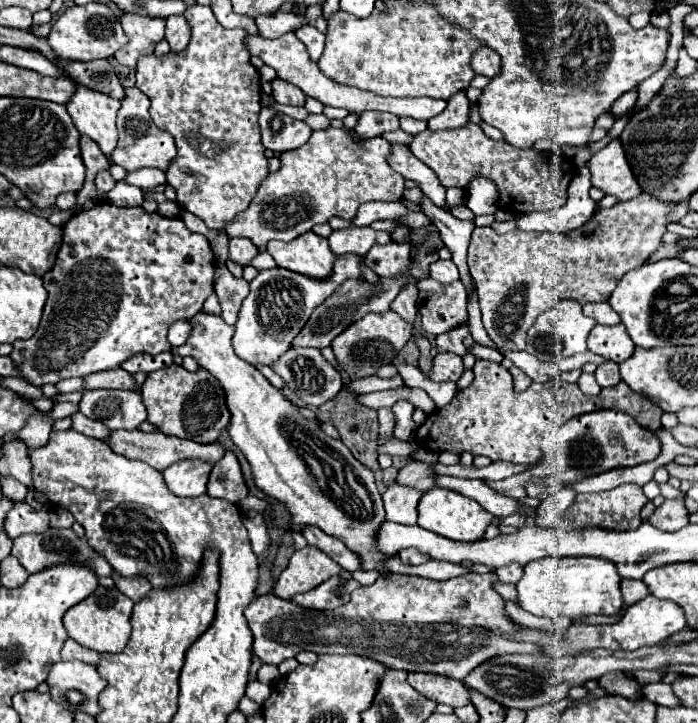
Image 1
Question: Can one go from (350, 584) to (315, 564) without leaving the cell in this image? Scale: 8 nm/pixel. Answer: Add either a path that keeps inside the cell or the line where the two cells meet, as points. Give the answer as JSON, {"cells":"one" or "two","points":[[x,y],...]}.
{"cells":"two","points":[[291,599],[297,594],[309,592],[309,590],[316,588],[319,584],[326,582],[329,578],[342,574],[344,571]]}

